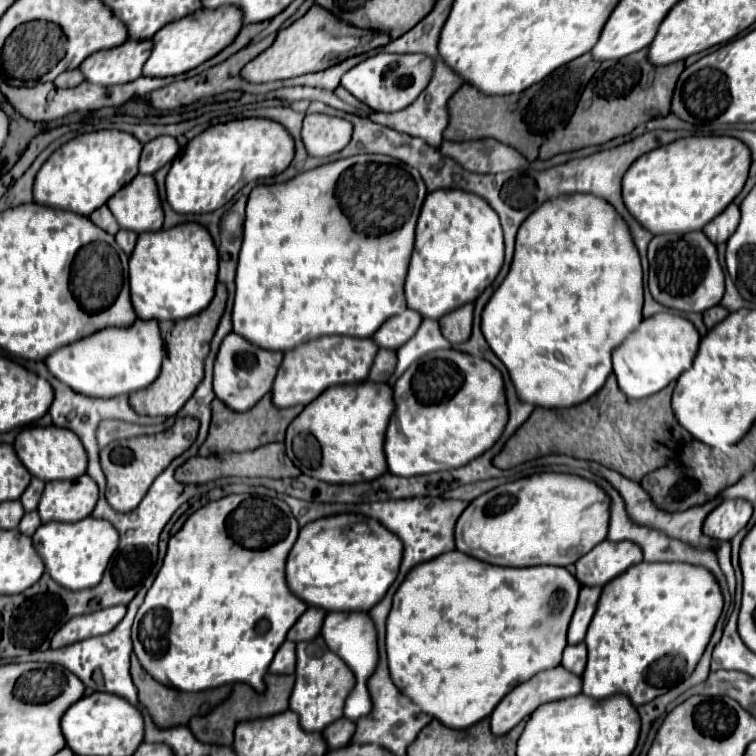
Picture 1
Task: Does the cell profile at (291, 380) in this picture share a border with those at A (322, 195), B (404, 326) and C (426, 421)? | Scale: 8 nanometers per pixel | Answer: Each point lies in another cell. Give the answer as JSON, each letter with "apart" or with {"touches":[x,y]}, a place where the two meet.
{"A":{"touches":[326,336]},"B":{"touches":[375,342]},"C":"apart"}

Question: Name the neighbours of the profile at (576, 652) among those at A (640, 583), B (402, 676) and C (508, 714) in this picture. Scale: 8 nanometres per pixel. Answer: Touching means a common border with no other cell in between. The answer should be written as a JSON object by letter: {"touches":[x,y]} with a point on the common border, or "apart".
{"A":{"touches":[587,657]},"B":{"touches":[561,654]},"C":{"touches":[570,671]}}

